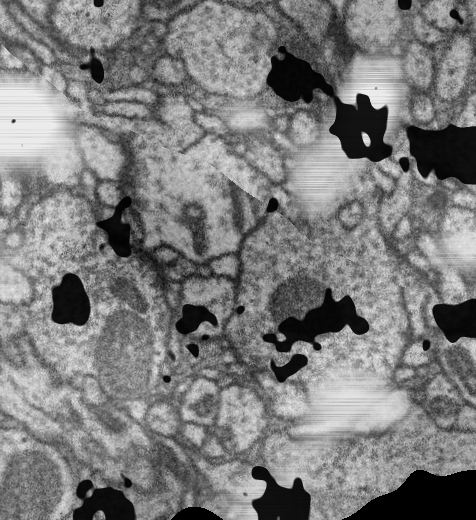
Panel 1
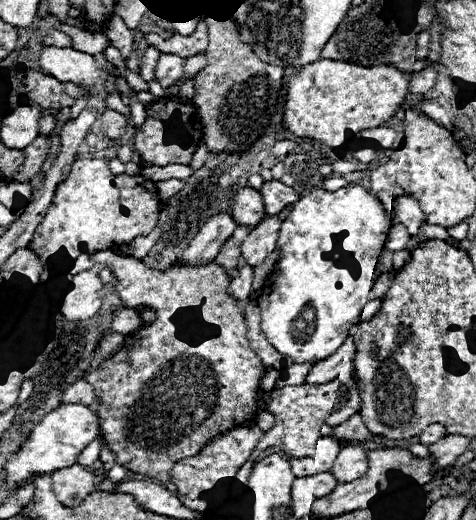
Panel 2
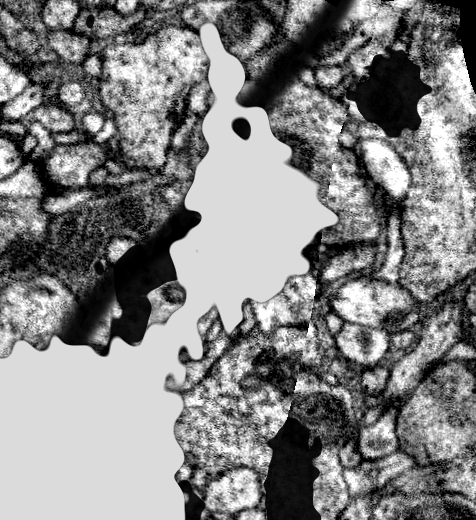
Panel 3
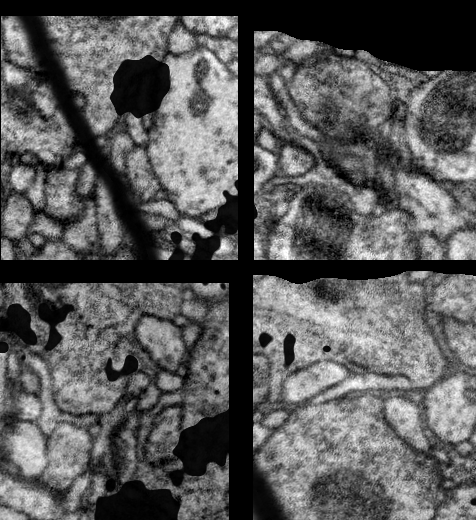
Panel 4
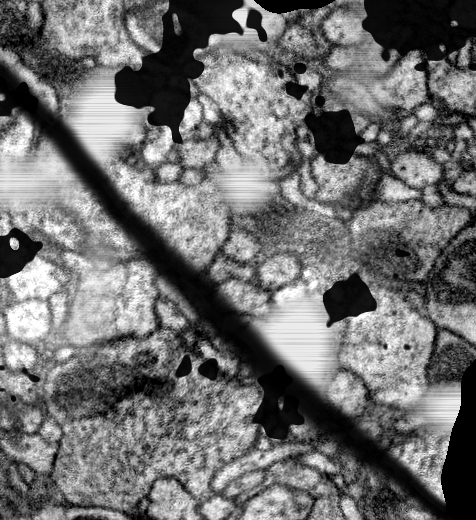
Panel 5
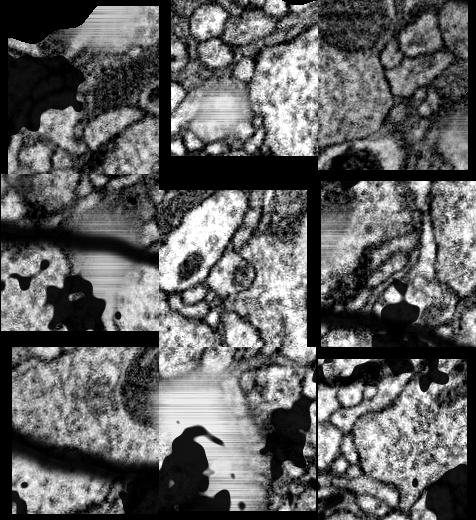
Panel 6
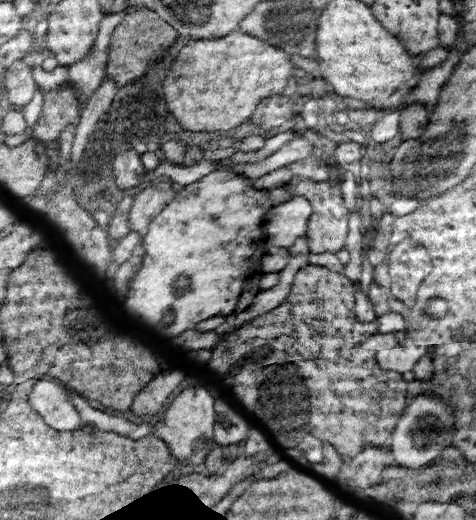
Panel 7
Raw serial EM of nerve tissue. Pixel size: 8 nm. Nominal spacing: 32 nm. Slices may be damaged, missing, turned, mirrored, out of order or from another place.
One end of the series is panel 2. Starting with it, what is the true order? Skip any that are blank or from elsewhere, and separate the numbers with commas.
2, 5, 6, 3, 7, 4, 1

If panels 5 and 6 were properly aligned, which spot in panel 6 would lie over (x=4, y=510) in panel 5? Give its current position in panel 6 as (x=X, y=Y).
(x=441, y=128)

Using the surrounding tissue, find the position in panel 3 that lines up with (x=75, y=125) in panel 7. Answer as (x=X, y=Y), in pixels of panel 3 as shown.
(x=87, y=183)

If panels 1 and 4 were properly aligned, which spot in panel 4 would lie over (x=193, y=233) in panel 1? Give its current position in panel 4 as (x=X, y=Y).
(x=205, y=83)

